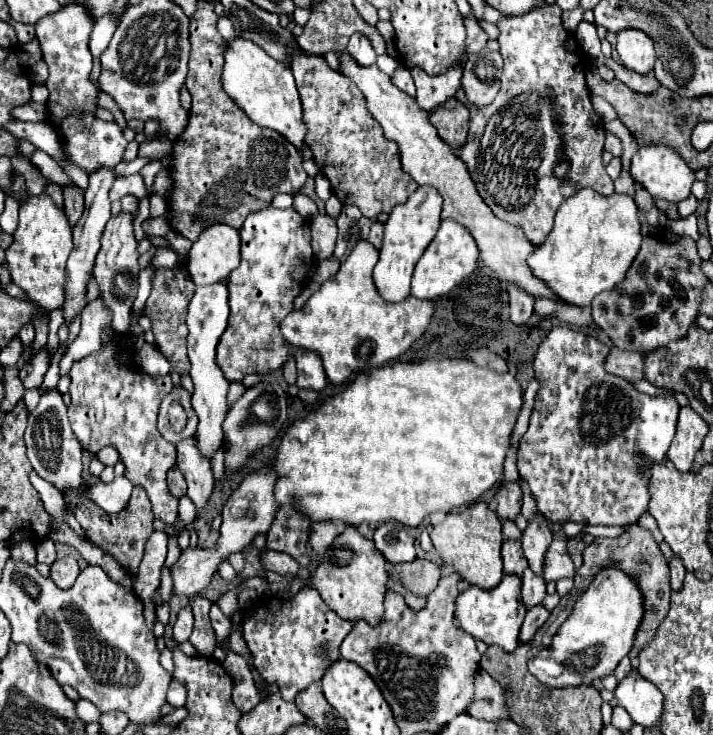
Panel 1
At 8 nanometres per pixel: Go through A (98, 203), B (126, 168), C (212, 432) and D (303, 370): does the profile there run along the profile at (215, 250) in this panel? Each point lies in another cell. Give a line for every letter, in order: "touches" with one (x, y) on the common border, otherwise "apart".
A: apart
B: apart
C: touches (209, 284)
D: apart

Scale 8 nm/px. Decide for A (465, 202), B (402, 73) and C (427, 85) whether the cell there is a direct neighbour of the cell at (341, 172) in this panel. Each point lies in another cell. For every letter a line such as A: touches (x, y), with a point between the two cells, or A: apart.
A: touches (379, 126)
B: apart
C: apart

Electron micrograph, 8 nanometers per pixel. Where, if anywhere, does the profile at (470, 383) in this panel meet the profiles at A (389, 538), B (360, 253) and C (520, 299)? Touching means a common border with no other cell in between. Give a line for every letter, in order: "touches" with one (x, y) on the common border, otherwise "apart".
A: touches (393, 521)
B: touches (370, 369)
C: apart

